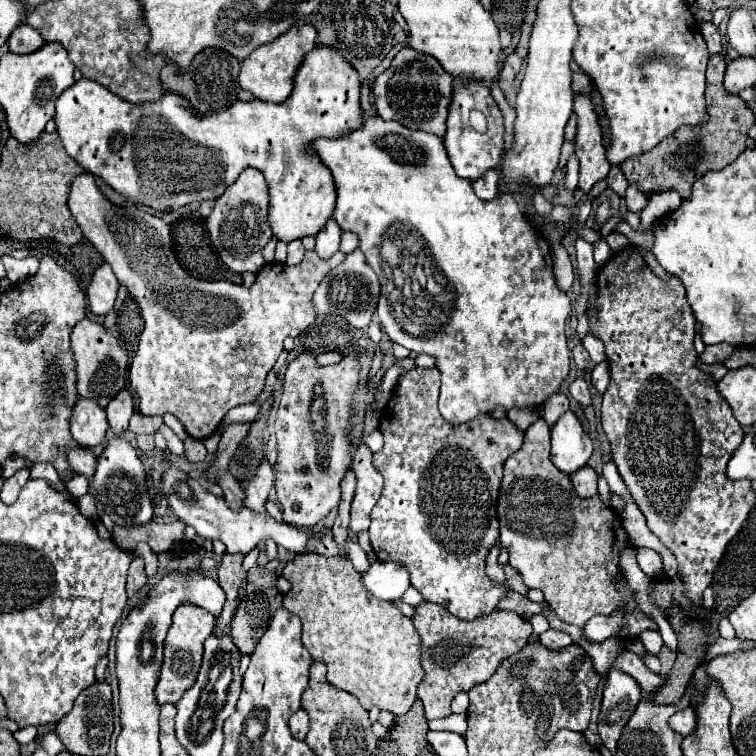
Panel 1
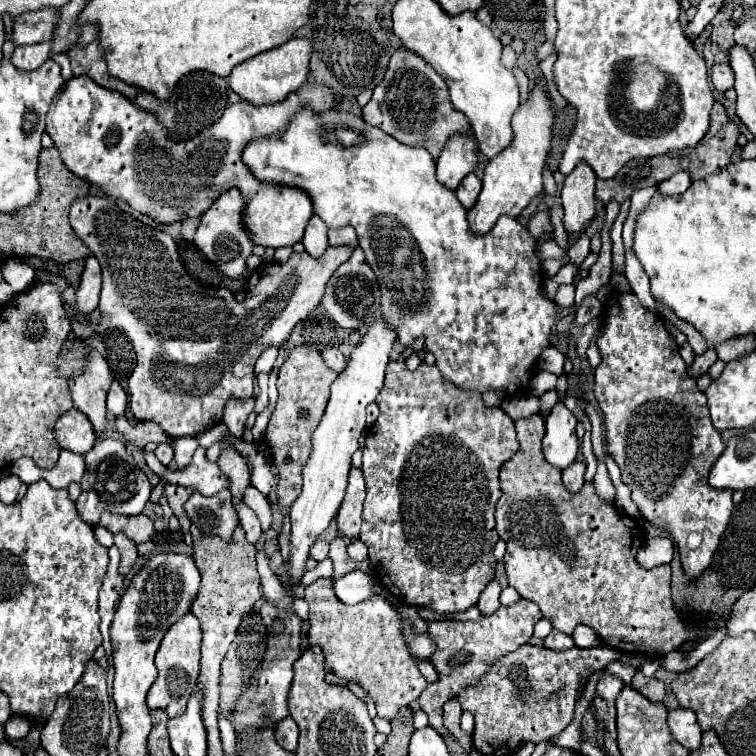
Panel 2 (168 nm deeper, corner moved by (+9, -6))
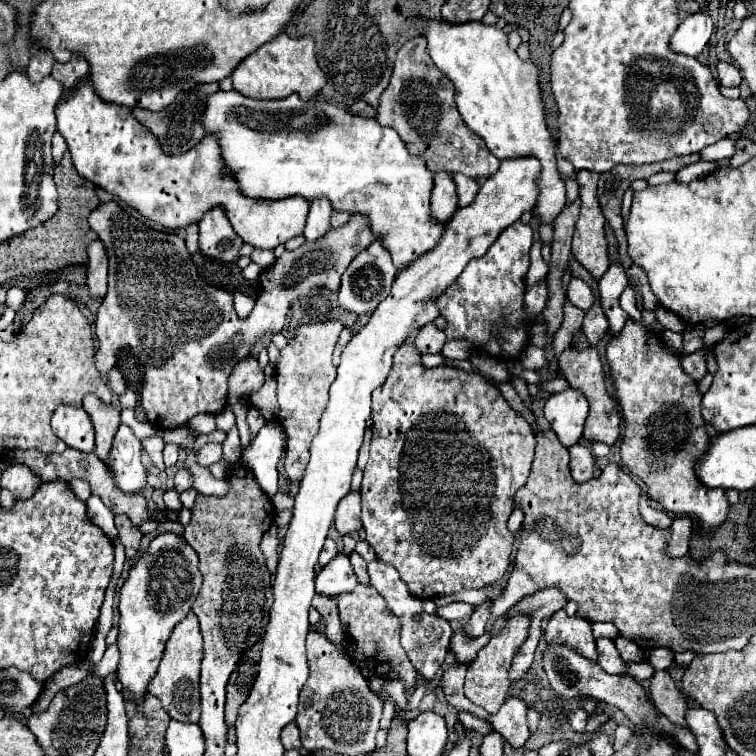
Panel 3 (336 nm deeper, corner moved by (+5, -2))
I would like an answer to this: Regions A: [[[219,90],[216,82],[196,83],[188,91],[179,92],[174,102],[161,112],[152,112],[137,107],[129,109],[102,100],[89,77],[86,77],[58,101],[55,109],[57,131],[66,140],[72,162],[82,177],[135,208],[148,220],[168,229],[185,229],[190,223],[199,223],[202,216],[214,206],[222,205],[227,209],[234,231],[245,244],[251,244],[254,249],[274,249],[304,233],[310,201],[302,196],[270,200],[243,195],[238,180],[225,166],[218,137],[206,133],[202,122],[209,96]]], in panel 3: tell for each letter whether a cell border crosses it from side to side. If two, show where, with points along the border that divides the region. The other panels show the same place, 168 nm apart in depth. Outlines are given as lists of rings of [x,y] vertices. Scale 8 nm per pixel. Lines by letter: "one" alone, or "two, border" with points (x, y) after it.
A: two, border (131, 109), (130, 112), (168, 154), (186, 151), (207, 133)

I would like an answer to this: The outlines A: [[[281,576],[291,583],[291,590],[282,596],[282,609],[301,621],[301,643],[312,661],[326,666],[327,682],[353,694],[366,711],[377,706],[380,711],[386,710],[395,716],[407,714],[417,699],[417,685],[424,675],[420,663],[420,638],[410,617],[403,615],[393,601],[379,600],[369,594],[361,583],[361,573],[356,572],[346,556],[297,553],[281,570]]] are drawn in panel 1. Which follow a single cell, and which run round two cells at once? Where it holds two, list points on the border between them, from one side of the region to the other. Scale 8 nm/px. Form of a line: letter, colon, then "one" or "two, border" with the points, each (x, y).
A: one

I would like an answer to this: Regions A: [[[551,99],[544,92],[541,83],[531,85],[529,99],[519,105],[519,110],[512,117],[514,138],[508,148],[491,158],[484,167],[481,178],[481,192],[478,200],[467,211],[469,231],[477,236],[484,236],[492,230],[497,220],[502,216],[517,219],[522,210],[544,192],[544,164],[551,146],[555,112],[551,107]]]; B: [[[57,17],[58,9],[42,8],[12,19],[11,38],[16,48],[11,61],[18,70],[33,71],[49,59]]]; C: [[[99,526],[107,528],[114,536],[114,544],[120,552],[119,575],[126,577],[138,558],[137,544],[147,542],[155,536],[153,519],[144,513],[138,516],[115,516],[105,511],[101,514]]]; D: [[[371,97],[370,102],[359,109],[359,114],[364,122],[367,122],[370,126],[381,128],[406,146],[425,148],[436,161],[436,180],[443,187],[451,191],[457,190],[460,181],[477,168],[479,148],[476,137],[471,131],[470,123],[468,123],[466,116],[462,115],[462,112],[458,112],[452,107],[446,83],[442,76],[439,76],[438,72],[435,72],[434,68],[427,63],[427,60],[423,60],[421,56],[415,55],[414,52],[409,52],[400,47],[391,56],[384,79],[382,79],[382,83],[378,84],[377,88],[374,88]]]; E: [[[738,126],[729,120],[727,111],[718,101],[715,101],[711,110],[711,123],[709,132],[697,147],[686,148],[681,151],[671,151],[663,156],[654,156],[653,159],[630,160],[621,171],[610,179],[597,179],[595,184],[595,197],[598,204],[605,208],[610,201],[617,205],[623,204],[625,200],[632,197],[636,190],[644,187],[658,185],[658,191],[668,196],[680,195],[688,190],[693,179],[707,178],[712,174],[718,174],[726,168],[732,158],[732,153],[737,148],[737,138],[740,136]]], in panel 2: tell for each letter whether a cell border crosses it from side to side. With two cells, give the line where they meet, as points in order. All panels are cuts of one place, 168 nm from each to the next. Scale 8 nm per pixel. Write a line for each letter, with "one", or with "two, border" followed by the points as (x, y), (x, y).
A: one
B: two, border (50, 42), (40, 41), (16, 46)
C: two, border (113, 534), (120, 531), (136, 545)
D: two, border (471, 132), (452, 135), (441, 149), (437, 161)
E: two, border (693, 178), (686, 171), (680, 170), (664, 179), (658, 185)

